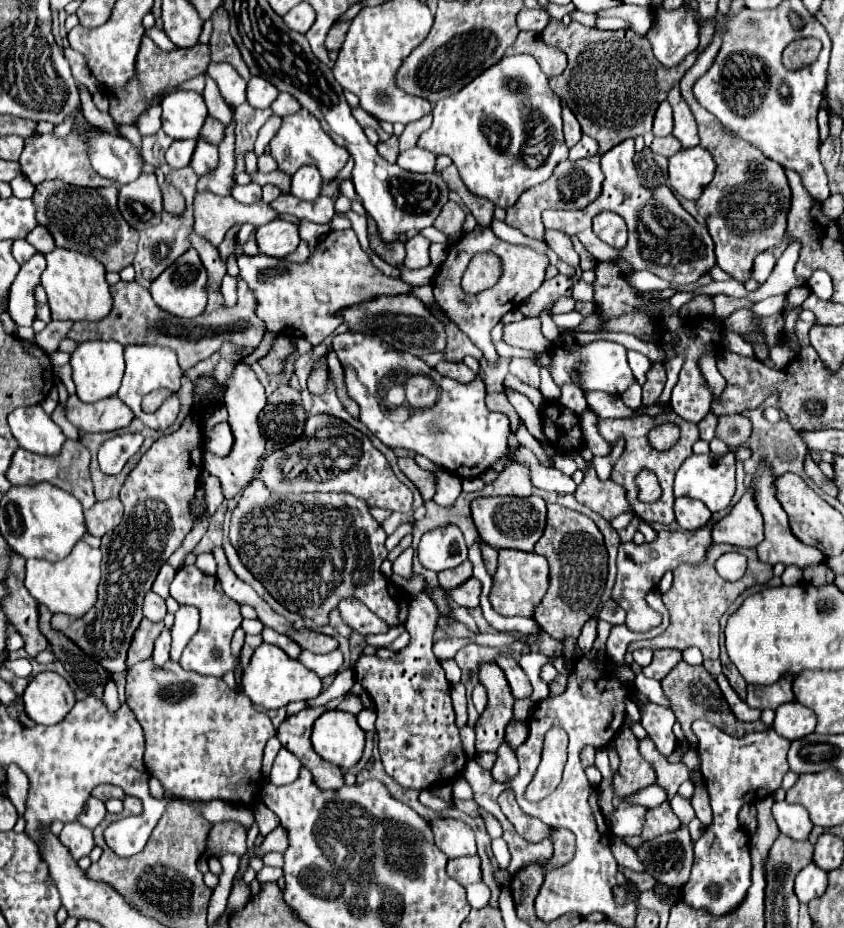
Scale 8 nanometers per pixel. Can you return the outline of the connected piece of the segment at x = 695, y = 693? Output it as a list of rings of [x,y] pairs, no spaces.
[[[684,660],[678,662],[670,674],[660,682],[662,684],[662,690],[664,690],[664,696],[670,700],[670,706],[678,718],[678,722],[682,724],[682,730],[684,734],[688,736],[688,740],[692,742],[692,730],[690,730],[690,724],[694,720],[706,720],[710,724],[714,724],[716,728],[724,730],[726,734],[730,736],[738,736],[742,738],[744,734],[748,732],[764,732],[768,726],[762,724],[762,720],[756,720],[756,722],[740,722],[740,720],[734,720],[734,714],[730,710],[730,706],[726,704],[714,676],[710,676],[706,672],[704,666],[692,666],[692,664],[686,664]]]

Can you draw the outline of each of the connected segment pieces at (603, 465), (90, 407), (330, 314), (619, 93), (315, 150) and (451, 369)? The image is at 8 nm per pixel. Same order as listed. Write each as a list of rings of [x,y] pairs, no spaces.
[[[620,438],[614,446],[609,456],[606,457],[594,457],[592,464],[598,475],[598,478],[602,481],[609,479],[612,468],[624,451],[624,439]]]
[[[70,396],[66,402],[66,418],[82,432],[112,432],[126,428],[134,414],[118,396],[104,398],[100,402],[88,404],[78,396]]]
[[[352,228],[330,232],[316,246],[314,256],[304,264],[270,258],[266,254],[242,254],[236,260],[240,266],[240,278],[246,280],[256,294],[256,314],[266,322],[266,328],[276,334],[302,336],[312,346],[318,346],[342,324],[342,320],[336,318],[336,312],[342,306],[352,306],[382,294],[410,292],[410,286],[402,278],[384,276],[372,266]]]
[[[550,18],[542,30],[542,40],[568,56],[568,66],[560,76],[550,76],[550,88],[576,114],[582,132],[600,144],[600,154],[608,152],[626,138],[644,136],[652,130],[652,118],[670,88],[696,62],[696,52],[688,54],[680,66],[664,68],[652,54],[650,42],[632,30],[598,30],[578,22],[564,26]]]
[[[300,108],[296,114],[284,118],[282,128],[278,130],[278,134],[270,142],[270,150],[272,150],[270,152],[272,158],[278,162],[278,168],[282,172],[286,172],[286,174],[292,176],[298,168],[310,164],[310,166],[316,166],[320,170],[324,184],[328,184],[330,180],[334,180],[336,174],[348,162],[346,148],[334,144],[334,140],[330,140],[330,136],[326,136],[326,132],[322,132],[322,126],[318,124],[318,118],[310,116],[310,112],[306,112],[304,108]]]
[[[438,362],[434,366],[434,370],[442,376],[454,378],[458,382],[470,382],[474,378],[474,374],[470,372],[470,368],[466,368],[462,362]]]

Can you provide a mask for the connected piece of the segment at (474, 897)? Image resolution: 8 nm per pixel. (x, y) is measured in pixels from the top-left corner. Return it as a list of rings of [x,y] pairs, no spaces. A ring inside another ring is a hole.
[[[484,882],[468,886],[466,892],[468,892],[468,902],[472,904],[472,908],[481,909],[490,904],[490,888]]]

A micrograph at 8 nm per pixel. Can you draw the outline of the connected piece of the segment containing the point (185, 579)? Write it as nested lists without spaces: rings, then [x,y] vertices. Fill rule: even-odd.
[[[182,566],[178,568],[176,578],[170,584],[170,596],[178,604],[190,604],[200,610],[200,628],[186,644],[180,658],[180,666],[184,670],[194,670],[198,674],[210,674],[210,676],[222,676],[224,672],[234,670],[234,658],[230,654],[230,638],[234,630],[240,626],[242,614],[240,614],[240,604],[230,600],[222,592],[218,578],[202,572],[198,566]]]

